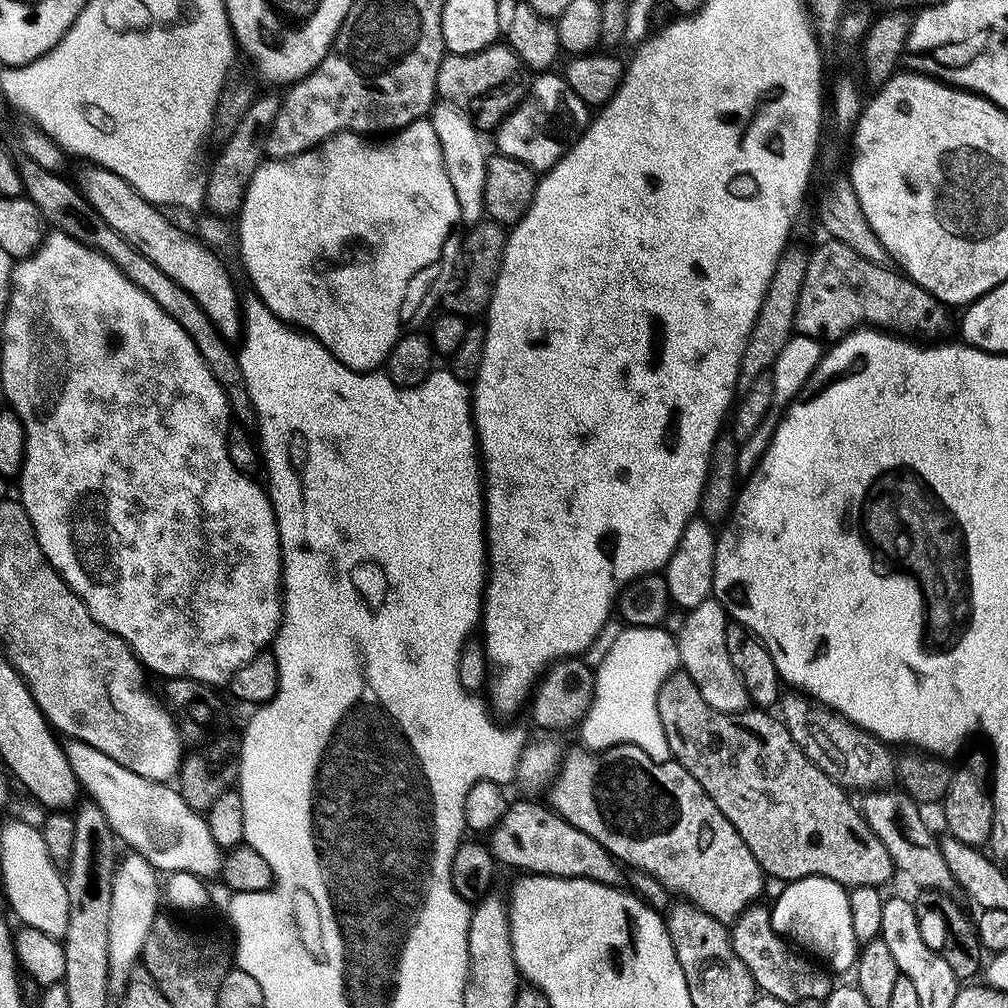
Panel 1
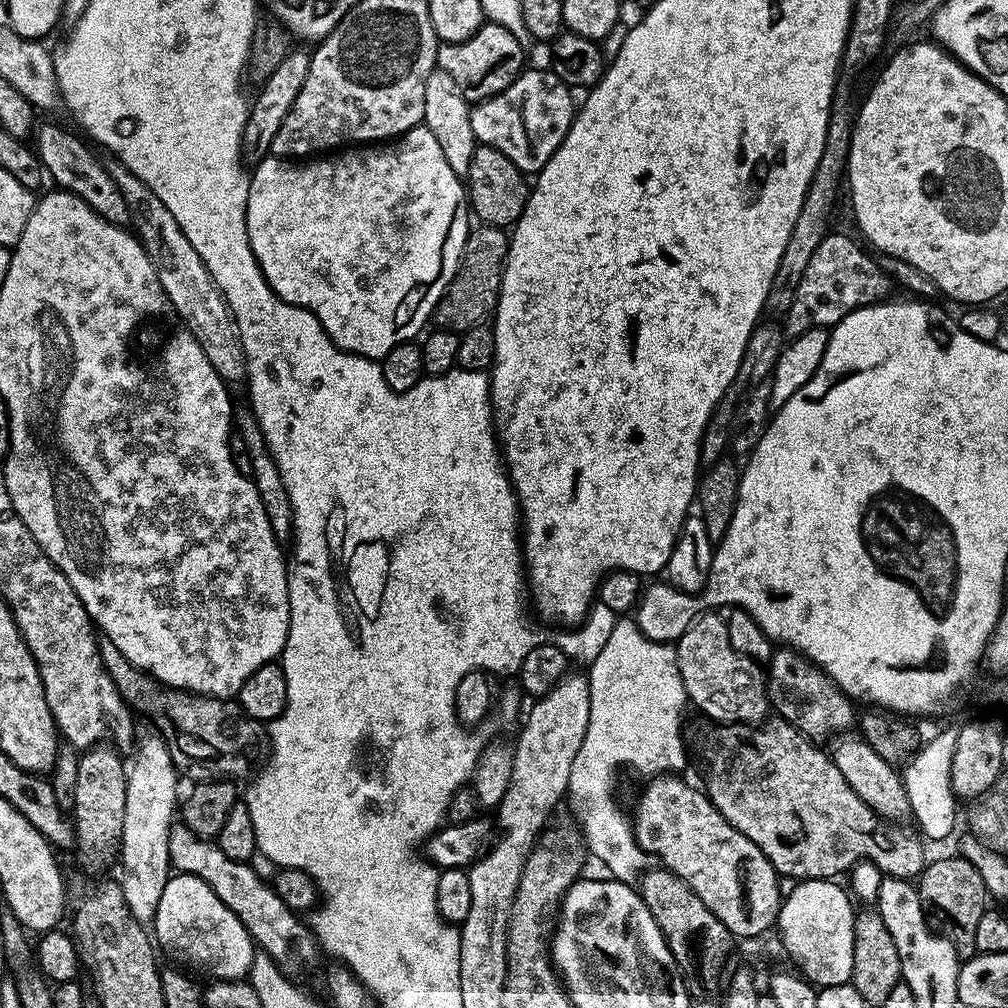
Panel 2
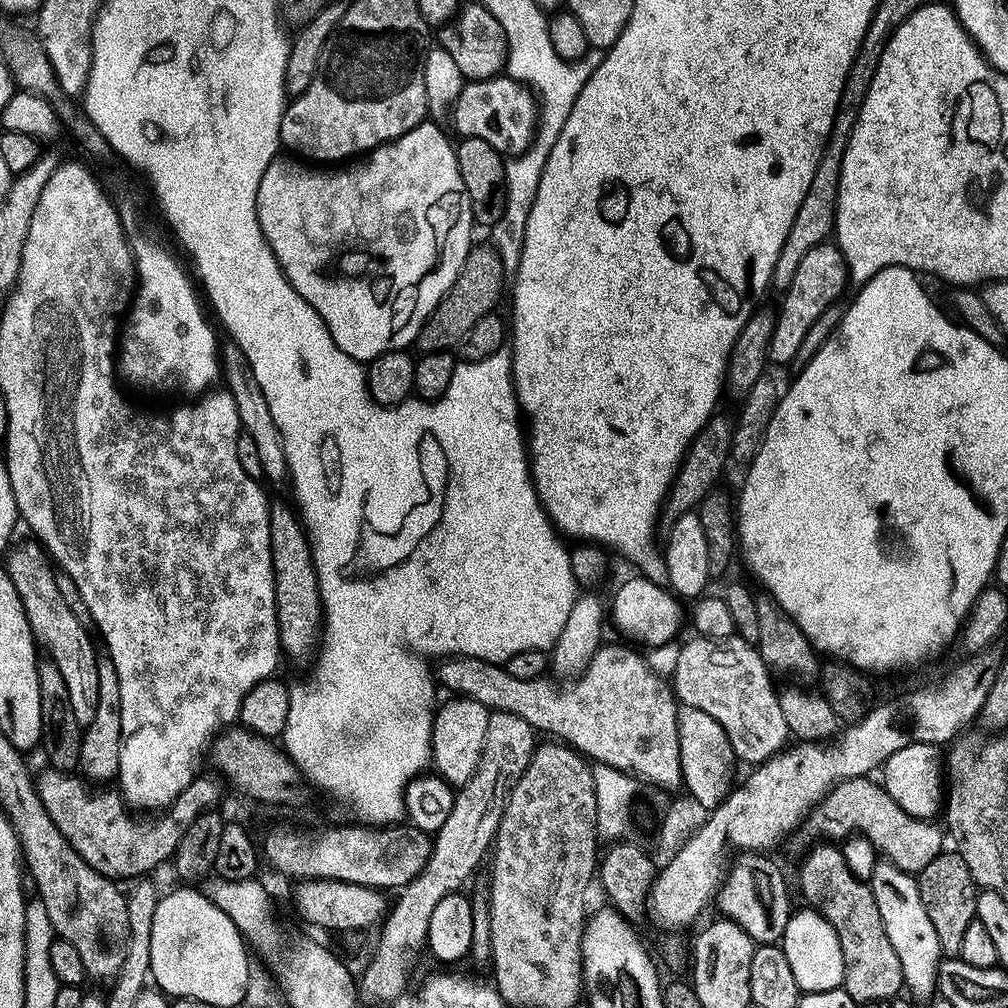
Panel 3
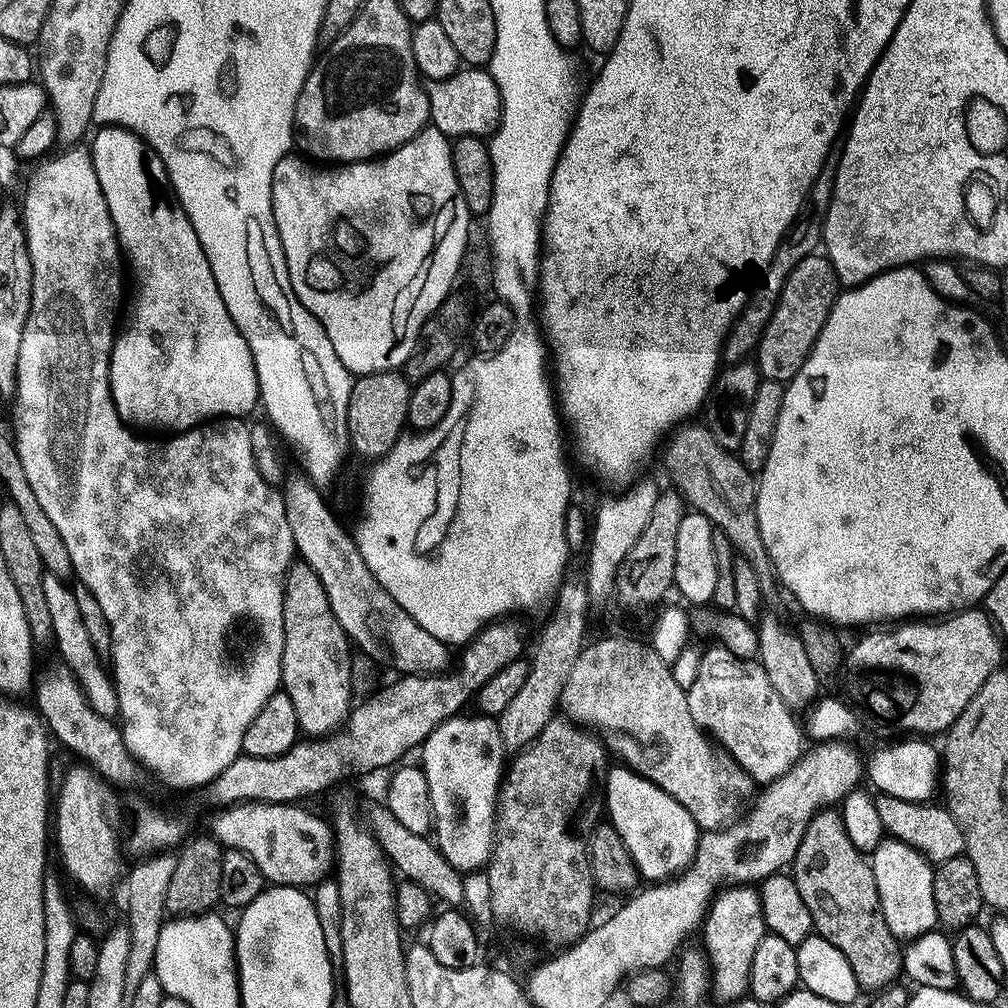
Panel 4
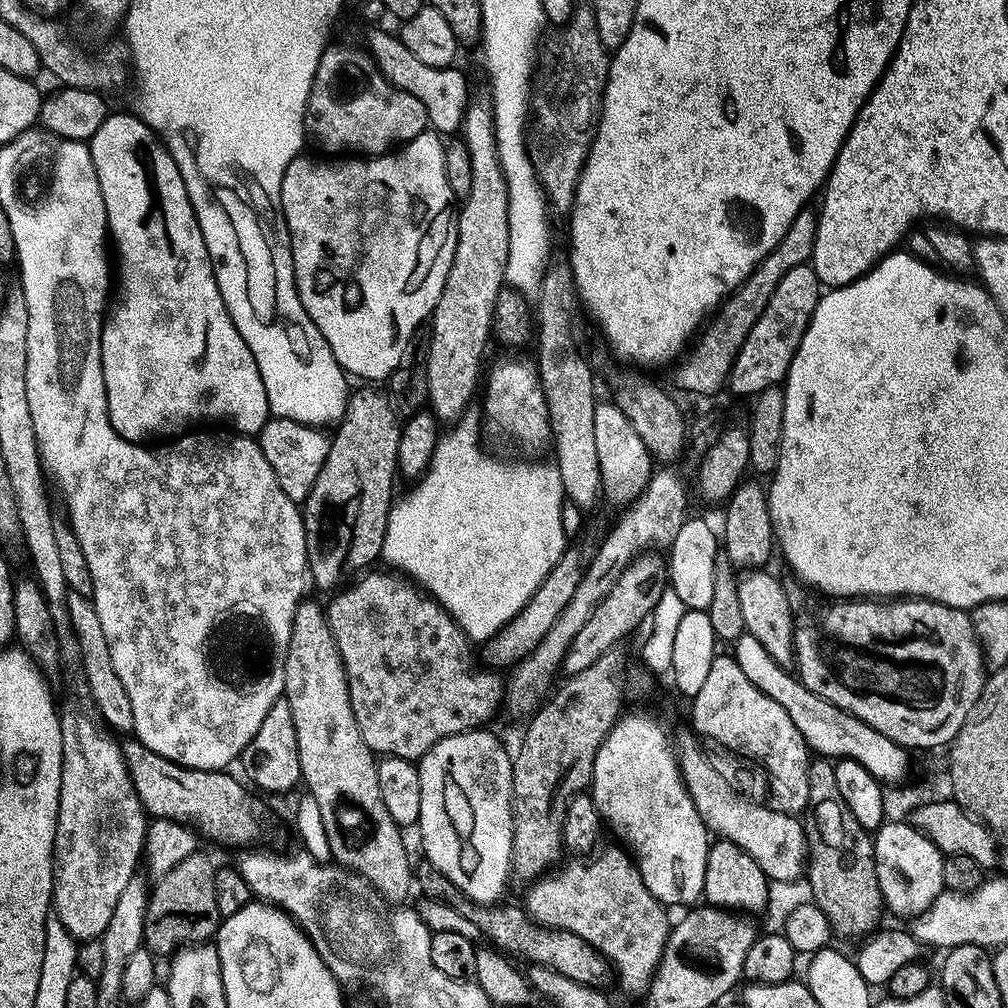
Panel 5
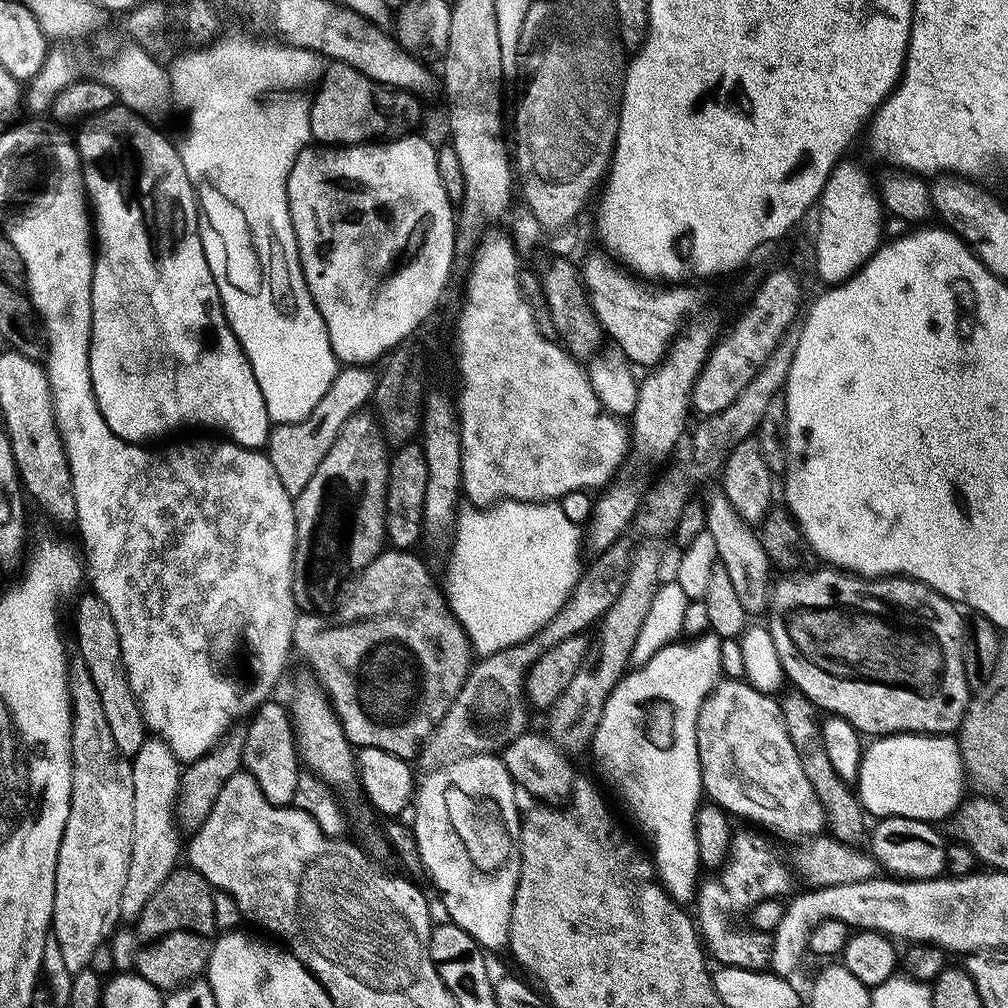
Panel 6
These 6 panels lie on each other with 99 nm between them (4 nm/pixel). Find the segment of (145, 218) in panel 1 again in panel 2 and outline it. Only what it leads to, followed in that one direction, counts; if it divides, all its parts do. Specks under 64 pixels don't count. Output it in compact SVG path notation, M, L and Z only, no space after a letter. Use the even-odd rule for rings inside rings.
M56 124L39 125L35 133L35 151L48 171L51 183L57 189L73 192L82 202L86 202L103 220L121 226L129 223L128 207L118 190L118 186L110 178L110 174L104 169L101 157L96 157L78 137Z

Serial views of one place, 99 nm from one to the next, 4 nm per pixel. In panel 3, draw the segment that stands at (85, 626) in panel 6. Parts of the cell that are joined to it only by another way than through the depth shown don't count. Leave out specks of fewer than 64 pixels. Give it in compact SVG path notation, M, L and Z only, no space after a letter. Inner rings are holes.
M27 539L21 544L13 543L7 549L8 577L10 582L14 582L14 590L18 590L22 598L24 613L30 622L37 645L43 651L44 648L48 651L45 652L47 659L53 660L62 672L62 679L66 682L66 694L70 696L70 706L74 710L74 718L80 725L85 726L94 718L95 707L98 706L98 648L92 645L92 640L88 637L89 629L78 622L57 589L54 564L47 551L35 539Z

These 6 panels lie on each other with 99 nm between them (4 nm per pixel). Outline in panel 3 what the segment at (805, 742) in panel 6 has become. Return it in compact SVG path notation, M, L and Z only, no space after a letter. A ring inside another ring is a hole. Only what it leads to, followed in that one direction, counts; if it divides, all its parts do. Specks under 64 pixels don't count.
M820 842L808 852L800 864L800 892L807 907L821 912L834 926L844 959L844 983L842 988L857 1005L882 1000L891 1001L901 995L905 987L902 962L886 938L886 926L882 926L882 914L878 914L878 902L874 902L871 883L859 880L846 866L843 851L835 843Z

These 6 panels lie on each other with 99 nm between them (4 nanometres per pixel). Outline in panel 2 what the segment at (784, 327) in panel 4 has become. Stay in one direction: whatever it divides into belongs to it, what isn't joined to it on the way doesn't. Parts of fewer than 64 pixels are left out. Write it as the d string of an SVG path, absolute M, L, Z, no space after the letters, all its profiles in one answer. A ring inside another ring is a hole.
M833 231L807 257L804 273L796 284L796 293L792 296L792 305L788 308L786 332L795 338L813 326L831 329L842 318L854 310L866 308L870 304L883 301L888 292L890 280L879 267L860 265L860 248L848 236Z

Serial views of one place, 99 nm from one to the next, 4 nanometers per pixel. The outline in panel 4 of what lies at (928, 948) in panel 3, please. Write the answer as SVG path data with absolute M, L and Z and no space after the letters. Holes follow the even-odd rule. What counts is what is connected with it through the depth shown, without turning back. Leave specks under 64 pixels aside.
M886 838L870 853L874 870L874 882L878 886L878 898L886 926L901 941L907 942L933 931L937 927L936 907L932 893L933 865L918 850L906 846L906 842Z

